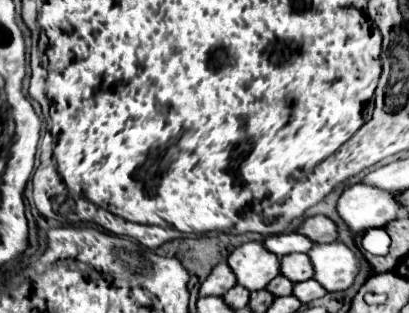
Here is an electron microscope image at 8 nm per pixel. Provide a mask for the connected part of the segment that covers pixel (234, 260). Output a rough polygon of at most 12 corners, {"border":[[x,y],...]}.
{"border":[[246,242],[228,256],[238,284],[250,292],[280,274],[280,256]]}

